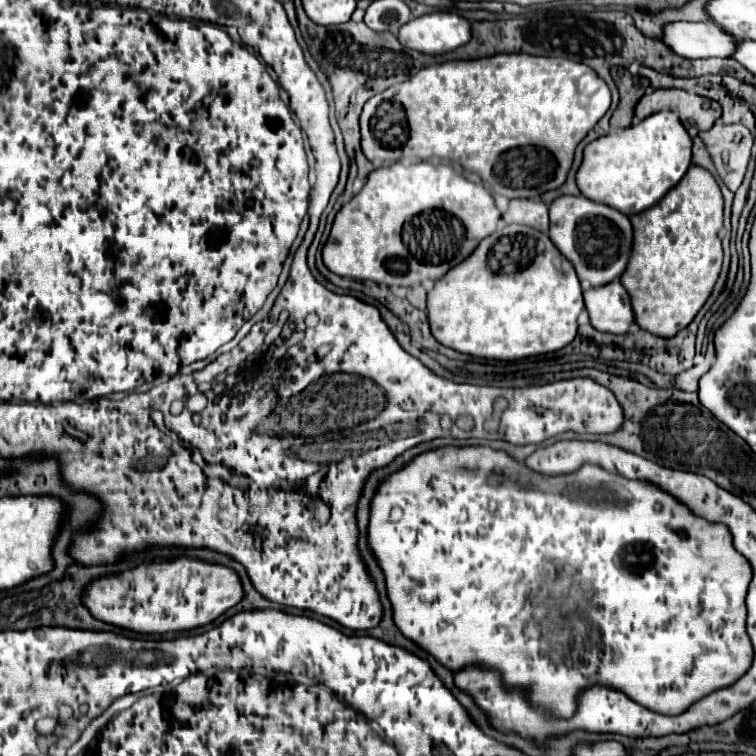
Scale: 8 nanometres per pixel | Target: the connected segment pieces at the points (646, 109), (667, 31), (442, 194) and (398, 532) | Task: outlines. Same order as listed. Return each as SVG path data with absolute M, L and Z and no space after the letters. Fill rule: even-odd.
M654 90L636 104L636 120L644 120L662 108L674 110L684 124L694 124L698 130L708 130L720 118L722 108L720 104L686 92L686 90Z
M674 22L664 26L664 44L682 58L730 58L740 38L720 32L712 22Z
M418 162L418 164L410 164L410 166L402 166L402 164L392 164L388 168L378 168L374 172L370 172L364 188L346 204L340 208L340 212L334 218L328 242L324 244L322 250L322 258L324 264L330 272L338 274L338 276L348 276L348 278L356 278L356 280L372 280L376 284L386 284L386 286L414 286L414 284L422 284L426 278L428 280L438 280L442 278L450 268L454 268L456 264L460 264L462 260L466 260L474 248L496 230L496 224L500 220L500 210L494 204L492 194L482 186L482 184L474 184L470 180L466 180L464 176L460 176L452 166L448 164L430 164L430 162Z
M446 446L446 448L436 448L436 450L430 450L430 452L424 452L424 454L420 454L420 456L416 456L416 458L412 458L412 460L410 460L410 462L408 462L408 464L404 464L404 466L402 466L402 468L400 468L400 470L396 470L396 472L394 472L394 474L390 474L390 476L386 476L386 478L384 478L384 480L382 480L382 482L380 482L380 484L378 484L378 490L376 490L376 494L374 494L374 498L372 498L372 500L370 500L370 520L368 520L368 546L370 546L370 550L372 550L372 554L374 554L374 558L376 558L376 562L378 562L378 566L380 566L380 570L382 570L382 574L384 574L384 580L386 580L386 590L388 590L388 600L390 600L390 604L392 604L392 618L394 618L394 624L396 624L396 628L398 628L398 630L400 630L400 632L402 632L402 636L404 636L404 638L408 638L408 640L412 640L412 642L414 642L414 644L418 644L418 646L420 646L420 648L422 648L422 650L426 650L426 652L428 652L428 654L432 654L432 656L434 656L434 658L436 658L436 660L438 660L438 662L440 662L440 664L442 664L442 666L444 666L444 668L448 668L448 670L450 670L450 672L458 672L458 670L460 670L460 668L464 668L464 664L488 664L488 668L500 668L500 674L502 674L502 676L504 676L504 682L506 682L506 684L516 684L516 688L520 688L520 684L530 684L530 686L532 686L532 700L536 700L536 704L540 704L540 708L552 708L552 716L560 716L560 718L562 718L562 720L568 720L568 716L572 716L572 712L576 712L576 692L580 692L580 688L590 688L590 686L593 686L593 685L595 685L595 684L600 684L600 685L603 685L603 686L610 686L610 688L616 688L616 690L620 690L620 692L624 692L624 694L626 694L626 696L628 696L628 698L630 698L630 700L636 700L636 702L638 702L638 704L642 704L642 706L644 706L644 708L648 708L648 710L652 710L652 712L664 712L664 716L668 716L668 714L670 714L670 716L678 716L678 714L680 714L680 712L682 712L682 710L684 710L684 708L690 708L690 706L692 706L692 704L694 704L694 702L696 702L696 700L700 700L700 698L704 698L704 696L708 696L708 694L710 694L710 692L716 692L716 690L720 690L720 688L728 688L728 686L732 686L732 684L734 684L734 682L736 682L736 680L738 680L738 678L740 678L740 676L742 676L742 672L746 672L746 670L748 670L748 668L750 668L750 664L752 664L752 644L750 644L750 638L748 638L748 634L746 634L746 604L744 604L744 598L746 598L746 592L748 592L748 584L750 584L750 580L752 580L752 566L750 566L750 564L748 564L748 560L746 560L746 558L744 558L744 556L742 556L742 554L740 554L740 552L736 552L736 548L734 548L734 544L732 544L732 534L730 534L730 532L728 532L728 528L724 528L724 526L722 526L722 524L710 524L710 522L708 522L708 520L700 520L700 516L692 516L692 512L688 512L688 508L684 508L684 506L682 506L682 504L680 504L680 500L672 500L672 496L668 496L668 492L660 492L660 488L656 488L656 484L648 484L648 480L628 480L628 478L624 478L624 476L616 476L616 474L610 474L610 472L604 472L604 468L596 468L596 466L594 466L594 464L584 464L584 468L580 468L580 470L576 470L576 472L572 472L572 474L568 474L568 476L540 476L540 472L532 472L532 470L528 470L528 468L526 468L526 466L524 466L524 462L518 462L518 460L514 460L514 458L512 458L512 456L508 456L508 454L506 454L506 452L502 452L502 450L492 450L492 448L488 448L488 446L462 446L462 448L456 448L456 446ZM572 492L586 492L586 496L584 496L584 498L578 498L578 496L570 496L570 494L572 494ZM394 508L400 508L400 518L392 518L392 510L394 510ZM554 558L564 558L564 560L568 560L568 564L570 564L570 566L572 566L572 570L576 570L576 580L578 580L578 584L580 584L580 586L582 586L582 590L584 590L584 592L588 592L588 596L590 596L590 598L592 598L592 600L591 600L591 602L590 602L590 604L589 604L589 605L588 605L588 607L587 607L587 608L586 608L586 609L585 609L585 610L582 610L582 608L580 608L580 606L582 606L582 604L586 604L586 602L588 602L588 600L586 600L586 594L584 594L584 592L582 592L582 590L580 590L580 588L578 588L578 584L572 584L572 576L568 576L568 574L564 574L564 572L560 572L560 576L556 576L556 580L552 580L552 584L544 584L544 588L540 588L540 600L528 600L528 606L532 606L532 608L536 608L536 606L544 606L544 608L546 608L546 610L548 610L548 616L544 616L544 620L540 620L540 644L544 644L544 652L548 652L548 650L550 650L550 652L568 652L568 650L566 650L566 644L568 644L568 642L572 642L572 632L574 632L574 630L576 630L576 628L578 628L578 626L580 626L580 624L584 624L584 628L586 628L586 630L588 630L588 632L590 632L590 630L592 630L592 622L593 622L593 623L594 623L594 624L596 624L596 625L597 625L597 630L600 630L600 634L596 634L596 644L590 644L590 646L586 646L586 652L580 652L580 650L578 650L578 666L574 666L574 668L572 668L572 666L568 666L568 664L552 664L552 660L550 660L550 656L548 656L548 654L540 654L540 650L538 650L538 644L536 644L536 614L530 614L530 612L524 612L524 608L522 608L522 604L524 604L524 598L528 598L528 596L530 596L530 594L532 594L532 592L534 592L534 590L538 590L538 584L540 584L540 582L542 582L542 578L540 578L540 576L538 576L538 570L546 570L546 568L550 568L550 564L548 564L548 560L554 560Z

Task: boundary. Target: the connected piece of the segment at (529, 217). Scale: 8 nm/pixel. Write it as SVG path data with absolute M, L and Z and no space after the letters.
M510 200L508 210L502 214L506 224L524 224L540 232L548 232L548 206L536 200Z

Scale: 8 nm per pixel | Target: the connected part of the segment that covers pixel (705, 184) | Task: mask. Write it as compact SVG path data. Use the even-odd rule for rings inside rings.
M692 166L684 178L654 206L630 216L634 228L632 258L620 282L632 300L636 324L654 336L676 336L708 300L722 268L722 208L724 200L714 176Z

